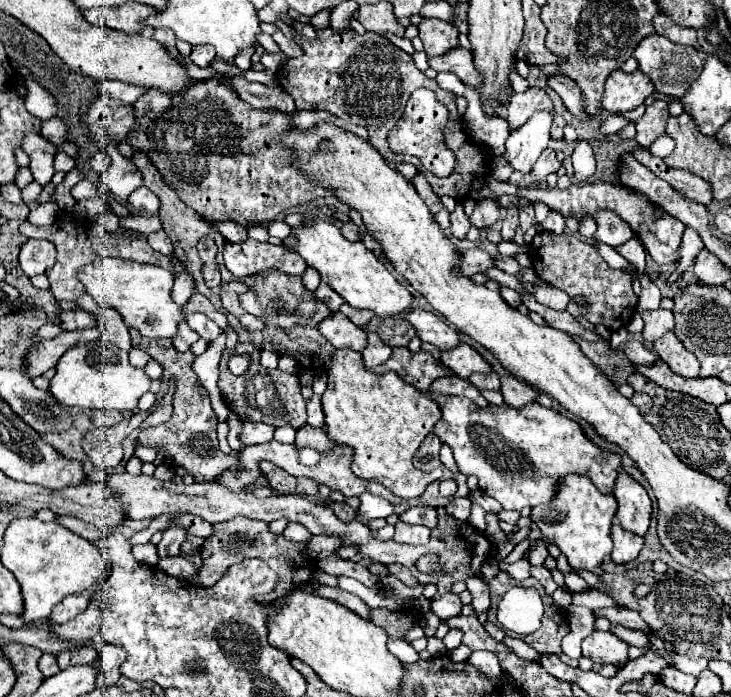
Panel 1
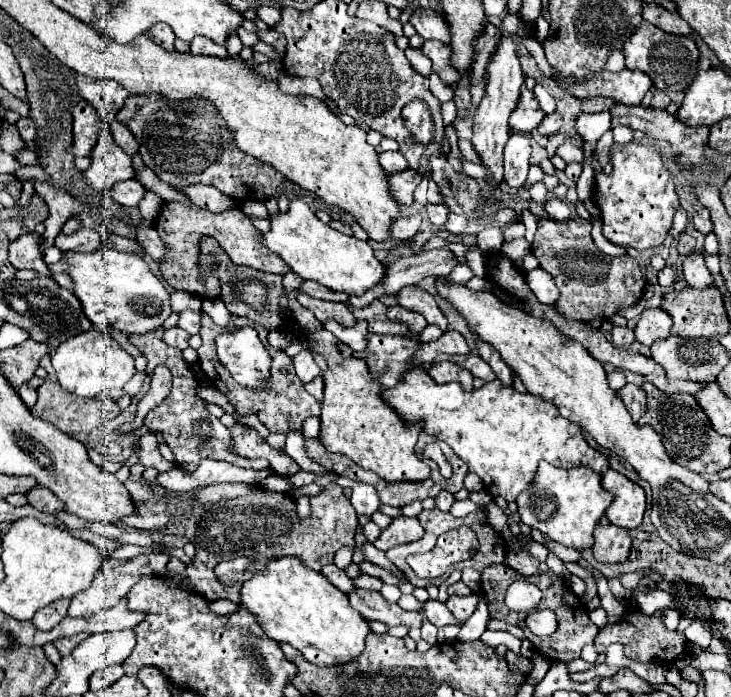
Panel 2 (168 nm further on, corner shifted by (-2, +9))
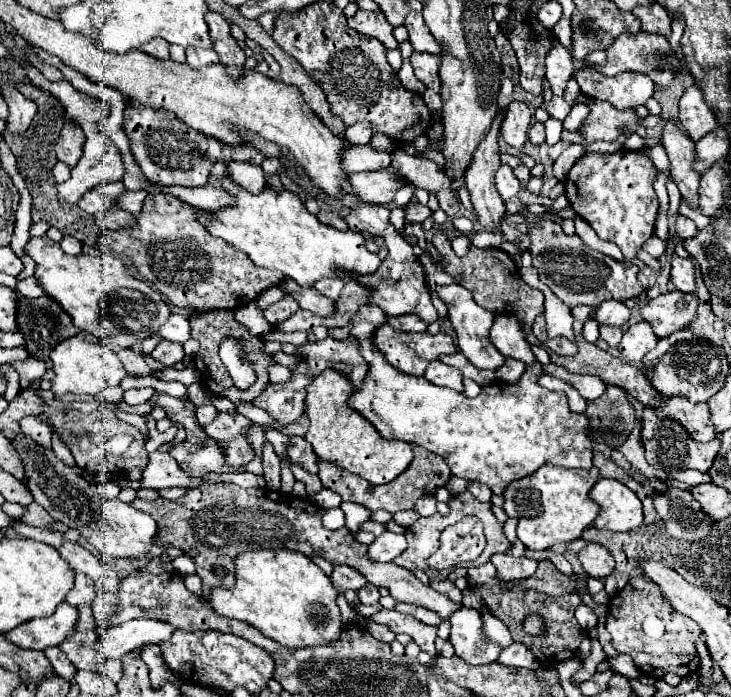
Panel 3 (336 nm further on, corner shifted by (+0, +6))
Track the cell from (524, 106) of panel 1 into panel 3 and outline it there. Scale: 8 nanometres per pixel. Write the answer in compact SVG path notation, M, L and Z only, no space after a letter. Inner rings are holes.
M513 100L505 112L505 120L501 124L501 138L521 150L525 140L527 140L527 130L531 128L531 120L533 120L533 114L529 110L529 106L525 102L519 102L519 100Z

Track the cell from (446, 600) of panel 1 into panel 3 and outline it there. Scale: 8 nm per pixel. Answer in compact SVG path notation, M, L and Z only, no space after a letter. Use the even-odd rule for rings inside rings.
M461 606L451 614L449 624L449 640L459 658L471 664L487 664L499 658L501 648L493 642L487 642L481 634L481 614L477 610Z

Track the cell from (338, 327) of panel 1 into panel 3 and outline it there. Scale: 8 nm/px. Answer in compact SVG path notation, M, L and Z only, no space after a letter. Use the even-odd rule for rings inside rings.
M289 278L283 282L287 292L299 302L303 310L309 310L317 316L333 316L335 314L335 302L323 298L315 288L303 288L297 282L291 282Z

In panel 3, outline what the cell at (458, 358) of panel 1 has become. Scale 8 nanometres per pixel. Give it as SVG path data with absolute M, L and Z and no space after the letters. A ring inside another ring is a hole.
M387 322L373 332L373 342L385 354L389 364L413 376L423 376L429 362L437 360L441 354L457 352L457 346L449 334L439 332L437 336L431 336L427 332L397 332Z

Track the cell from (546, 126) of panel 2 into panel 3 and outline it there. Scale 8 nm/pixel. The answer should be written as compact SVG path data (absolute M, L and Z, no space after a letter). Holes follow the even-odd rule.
M535 122L531 126L529 140L531 140L531 144L543 144L545 142L545 126L543 126L543 122Z

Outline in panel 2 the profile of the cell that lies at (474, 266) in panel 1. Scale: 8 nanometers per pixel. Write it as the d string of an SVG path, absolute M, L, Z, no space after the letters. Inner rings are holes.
M445 247L445 249L433 249L425 251L421 255L409 255L397 259L393 265L387 267L385 277L377 287L371 287L365 291L365 295L351 295L347 299L349 307L367 307L373 303L373 299L379 299L383 295L393 295L405 285L415 285L425 277L447 277L451 269L457 265L455 255Z

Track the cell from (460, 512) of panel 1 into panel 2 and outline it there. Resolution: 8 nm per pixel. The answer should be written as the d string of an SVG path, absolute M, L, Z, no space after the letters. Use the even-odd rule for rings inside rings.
M441 491L441 493L435 497L435 507L441 509L441 511L449 511L449 507L453 505L453 501L455 501L453 493L449 493L449 491Z

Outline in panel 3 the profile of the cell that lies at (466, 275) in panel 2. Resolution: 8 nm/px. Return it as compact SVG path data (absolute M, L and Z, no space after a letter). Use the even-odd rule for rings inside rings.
M449 284L449 286L437 286L437 296L445 302L447 310L449 310L449 320L457 332L457 344L461 348L461 352L469 358L471 364L479 366L479 368L489 368L489 370L499 370L505 362L505 356L493 346L491 338L489 338L489 330L493 326L493 314L489 310L485 310L483 306L479 306L471 292L467 288L463 288L461 284Z

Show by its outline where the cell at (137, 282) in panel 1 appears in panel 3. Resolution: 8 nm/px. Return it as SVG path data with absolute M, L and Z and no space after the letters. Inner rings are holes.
M47 236L31 238L25 252L37 264L35 276L39 278L45 294L55 298L67 310L67 314L71 314L77 328L105 340L111 346L133 348L143 338L157 334L171 316L163 296L147 282L135 278L129 272L129 266L109 252L99 252L95 256L69 256Z

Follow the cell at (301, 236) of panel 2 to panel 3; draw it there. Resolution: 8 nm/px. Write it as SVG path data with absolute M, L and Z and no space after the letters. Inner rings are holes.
M225 180L223 188L237 198L235 206L213 212L211 218L203 216L201 220L209 226L213 236L243 250L257 266L279 270L307 288L315 286L319 278L341 278L347 282L355 274L373 274L379 268L379 256L363 246L365 240L361 234L353 230L341 232L321 224L289 190L277 194L271 188L255 196L241 190L231 180Z

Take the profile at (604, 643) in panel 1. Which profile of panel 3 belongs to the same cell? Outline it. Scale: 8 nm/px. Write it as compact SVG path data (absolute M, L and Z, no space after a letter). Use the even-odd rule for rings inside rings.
M643 576L643 578L631 578L629 584L613 596L613 600L609 602L609 612L607 612L607 630L611 634L611 644L615 650L629 654L633 662L637 664L637 668L647 676L663 678L667 672L687 676L699 668L699 654L695 648L695 640L701 636L701 630L697 622L677 612L659 592L661 592L659 586L655 586L655 582L653 584L647 582L647 578Z

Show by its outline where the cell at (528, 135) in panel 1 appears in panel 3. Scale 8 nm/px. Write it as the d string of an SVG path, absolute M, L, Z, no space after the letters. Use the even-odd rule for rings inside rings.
M503 164L503 166L497 170L497 174L495 174L495 184L497 184L497 190L499 190L499 194L501 194L503 200L509 200L509 198L517 196L517 192L519 192L519 180L517 180L517 176L513 174L513 168L507 166L507 164Z

